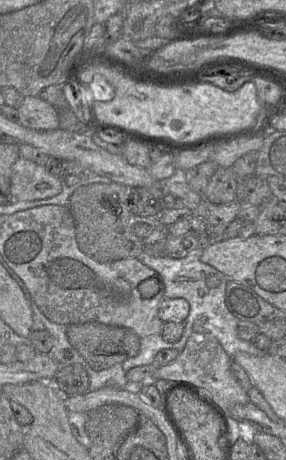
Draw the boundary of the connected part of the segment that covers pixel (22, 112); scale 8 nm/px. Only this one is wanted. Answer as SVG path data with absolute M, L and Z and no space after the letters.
M40 96L24 97L18 112L19 123L27 128L39 131L59 128L57 111Z

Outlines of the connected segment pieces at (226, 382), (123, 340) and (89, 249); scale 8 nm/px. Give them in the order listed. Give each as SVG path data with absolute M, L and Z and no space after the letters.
M193 333L178 356L167 365L158 366L154 371L158 380L187 380L204 388L214 401L225 409L236 404L249 403L247 392L236 381L231 372L231 357L226 354L221 345L212 337Z
M96 322L66 325L69 343L95 371L135 357L140 337L131 329Z
M111 182L81 186L71 194L67 207L74 218L78 246L88 257L104 263L138 258L143 252L143 241L133 229L133 213L128 205L130 193L130 187Z

